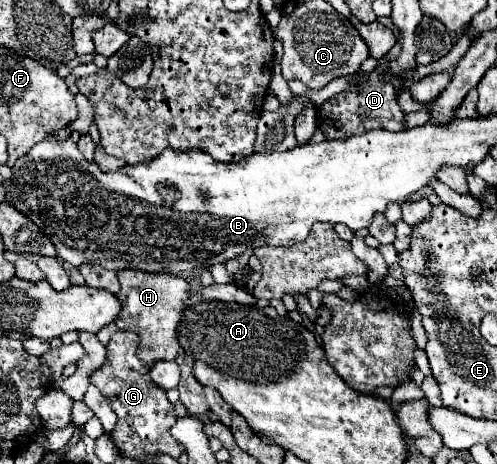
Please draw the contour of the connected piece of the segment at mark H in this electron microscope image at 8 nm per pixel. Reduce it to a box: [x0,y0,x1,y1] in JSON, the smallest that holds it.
[114,270,190,368]

